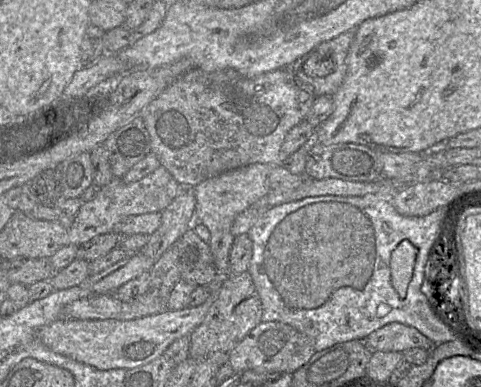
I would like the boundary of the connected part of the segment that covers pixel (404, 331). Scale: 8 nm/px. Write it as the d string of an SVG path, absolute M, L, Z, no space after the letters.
M392 322L375 330L364 341L372 352L404 352L410 348L431 350L434 346L416 328L399 322Z

